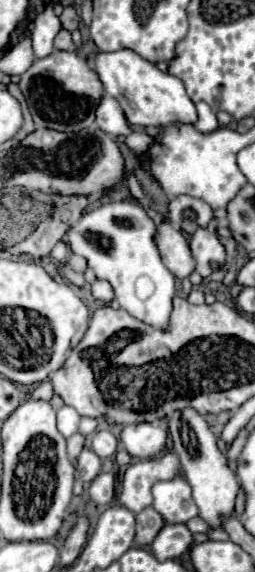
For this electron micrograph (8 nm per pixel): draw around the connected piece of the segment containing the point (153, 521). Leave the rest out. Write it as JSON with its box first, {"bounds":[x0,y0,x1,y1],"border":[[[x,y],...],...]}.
{"bounds":[136,506,164,546],"border":[[[148,506],[142,512],[138,512],[136,514],[136,544],[148,546],[154,540],[154,536],[160,532],[162,526],[164,526],[164,520],[154,508]]]}

